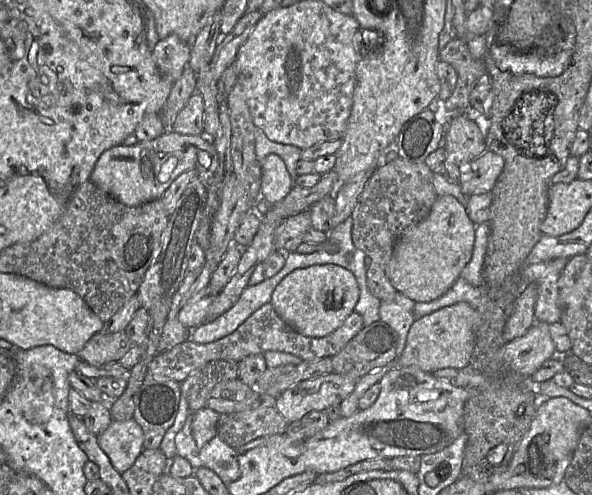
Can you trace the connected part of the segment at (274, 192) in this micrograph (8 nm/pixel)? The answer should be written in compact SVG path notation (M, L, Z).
M269 154L261 163L261 197L273 205L284 199L293 188L293 181L281 157Z

